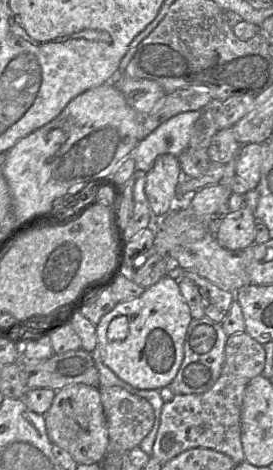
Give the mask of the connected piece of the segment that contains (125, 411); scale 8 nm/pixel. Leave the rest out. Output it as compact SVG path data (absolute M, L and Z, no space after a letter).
M99 387L110 441L130 451L151 431L155 414L143 397L118 387Z

